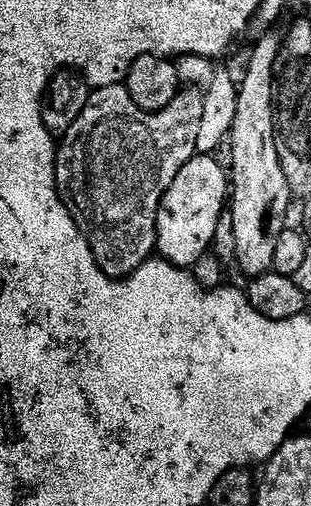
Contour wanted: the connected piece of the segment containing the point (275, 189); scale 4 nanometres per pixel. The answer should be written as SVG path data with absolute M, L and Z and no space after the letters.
M278 30L264 31L258 36L255 48L251 51L251 60L247 63L247 72L238 84L239 100L237 113L233 120L229 136L231 145L231 167L229 163L229 219L231 215L231 235L235 238L235 259L247 277L268 274L273 268L273 248L277 246L277 237L288 226L287 210L293 204L293 196L285 181L281 161L277 157L275 144L275 66L277 53L281 51L283 35Z

